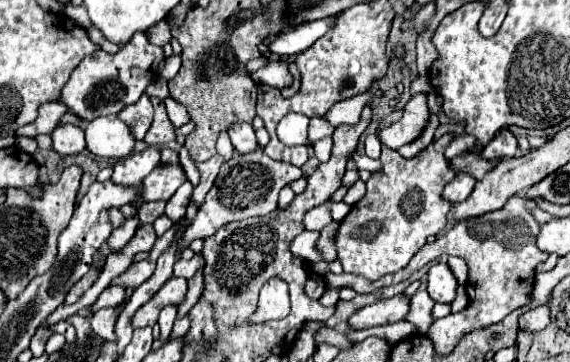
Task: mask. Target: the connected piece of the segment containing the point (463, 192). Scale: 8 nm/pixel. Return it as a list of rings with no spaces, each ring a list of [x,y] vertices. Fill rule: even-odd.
[[[457,174],[447,186],[445,186],[445,194],[443,198],[449,202],[463,202],[471,192],[473,186],[477,184],[477,178],[473,178],[471,174]]]

